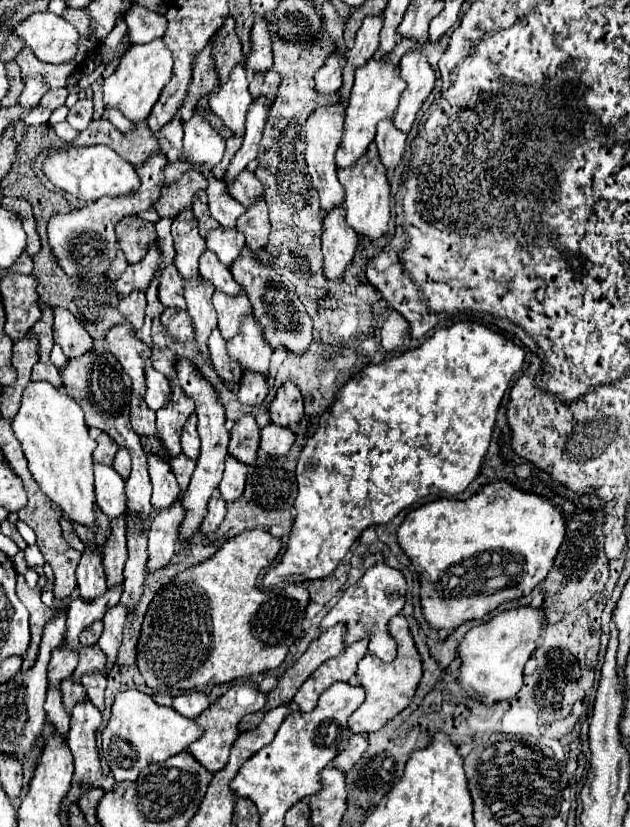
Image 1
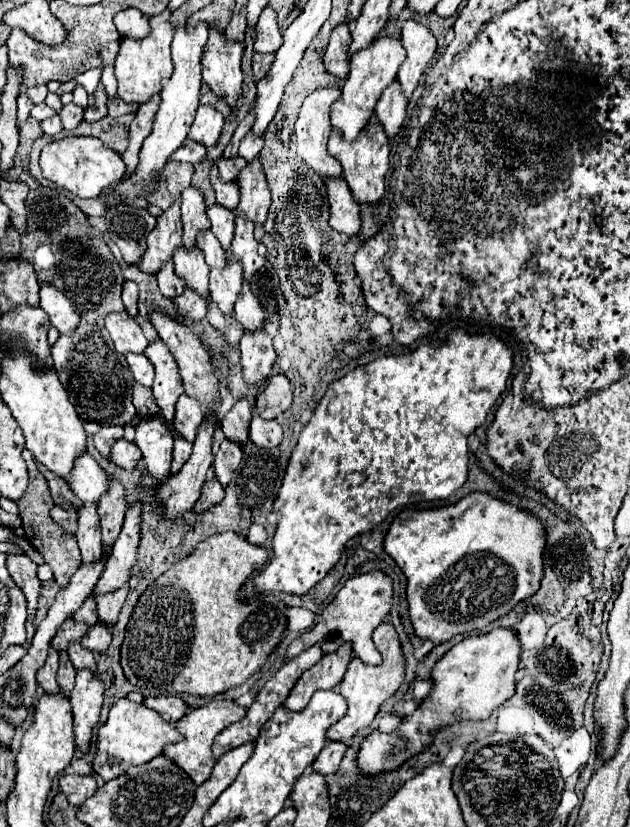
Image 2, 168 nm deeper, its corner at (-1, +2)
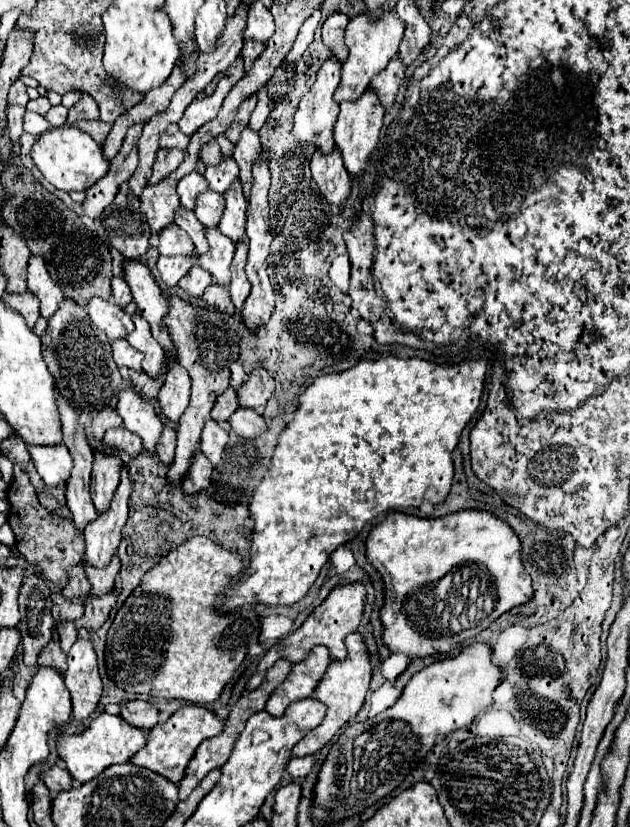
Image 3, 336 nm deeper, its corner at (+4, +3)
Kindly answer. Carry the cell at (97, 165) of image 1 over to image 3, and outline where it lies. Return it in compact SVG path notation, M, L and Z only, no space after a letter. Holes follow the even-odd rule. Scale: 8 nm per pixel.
M70 125L42 133L32 145L32 159L44 179L60 191L86 191L108 171L108 161L102 155L102 147L90 135Z

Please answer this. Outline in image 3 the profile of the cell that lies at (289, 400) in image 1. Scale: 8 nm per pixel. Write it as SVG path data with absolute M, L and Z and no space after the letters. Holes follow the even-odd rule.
M262 367L254 369L254 371L248 375L248 379L236 389L240 407L262 409L262 407L268 403L268 399L272 397L274 385L276 385L276 383L274 383L272 375L270 375L266 369L262 369Z

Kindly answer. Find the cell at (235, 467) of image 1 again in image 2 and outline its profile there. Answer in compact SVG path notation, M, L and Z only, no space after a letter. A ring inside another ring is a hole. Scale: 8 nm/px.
M221 440L221 444L215 450L215 476L221 482L221 486L225 488L231 482L231 476L235 472L235 468L241 464L243 452L241 446L229 440Z

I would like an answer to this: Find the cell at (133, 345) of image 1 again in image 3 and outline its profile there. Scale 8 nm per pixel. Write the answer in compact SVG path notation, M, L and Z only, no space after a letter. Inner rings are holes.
M96 297L96 299L90 299L86 303L86 309L88 309L90 321L98 329L102 329L110 341L122 339L122 337L126 337L134 329L132 317L128 313L124 313L112 301L106 301L106 299L98 299Z

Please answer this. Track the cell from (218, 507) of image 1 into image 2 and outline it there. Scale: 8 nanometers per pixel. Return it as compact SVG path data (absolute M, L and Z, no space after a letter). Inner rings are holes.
M211 480L211 482L205 482L205 486L203 486L203 492L201 492L201 498L199 498L199 502L195 504L195 512L197 514L203 514L203 512L207 512L209 508L213 508L215 504L219 504L219 500L223 500L225 498L225 490L223 490L223 486L219 484L219 480Z

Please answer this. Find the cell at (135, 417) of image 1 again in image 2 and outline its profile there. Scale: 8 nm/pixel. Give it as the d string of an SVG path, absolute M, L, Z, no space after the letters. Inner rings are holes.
M135 384L133 386L133 406L137 408L137 414L141 418L153 418L159 416L159 406L155 404L155 398L149 388Z

